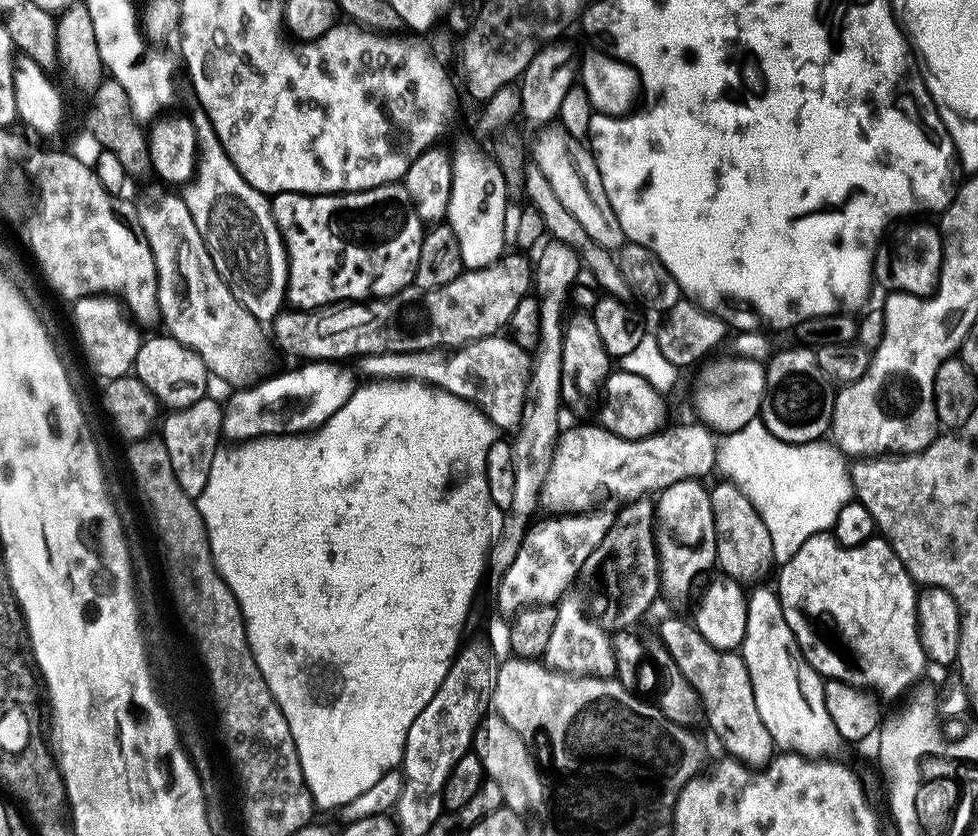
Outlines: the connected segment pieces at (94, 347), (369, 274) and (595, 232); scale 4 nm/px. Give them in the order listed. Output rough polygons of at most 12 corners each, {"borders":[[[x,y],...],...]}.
{"borders":[[[108,294],[71,301],[79,351],[105,381],[136,366],[142,333]],[[403,183],[278,192],[293,309],[395,296],[426,225]],[[552,126],[530,156],[600,250],[626,237],[587,143]]]}

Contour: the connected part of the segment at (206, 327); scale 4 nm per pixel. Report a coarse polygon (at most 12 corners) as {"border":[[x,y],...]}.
{"border":[[183,195],[138,208],[157,273],[184,283],[167,335],[215,379],[269,371],[261,321],[220,277]]}

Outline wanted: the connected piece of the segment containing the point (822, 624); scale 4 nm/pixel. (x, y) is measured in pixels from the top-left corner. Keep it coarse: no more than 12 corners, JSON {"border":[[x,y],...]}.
{"border":[[811,536],[779,568],[812,669],[898,699],[918,585],[888,541]]}

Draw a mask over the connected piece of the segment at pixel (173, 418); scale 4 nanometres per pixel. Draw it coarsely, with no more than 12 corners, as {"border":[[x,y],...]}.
{"border":[[221,401],[167,413],[162,439],[178,486],[206,490],[224,426]]}

